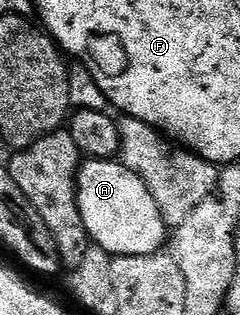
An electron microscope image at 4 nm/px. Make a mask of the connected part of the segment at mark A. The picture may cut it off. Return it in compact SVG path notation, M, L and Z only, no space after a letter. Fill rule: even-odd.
M120 160L82 161L77 171L77 203L90 239L108 254L147 256L166 245L167 227L147 184Z

